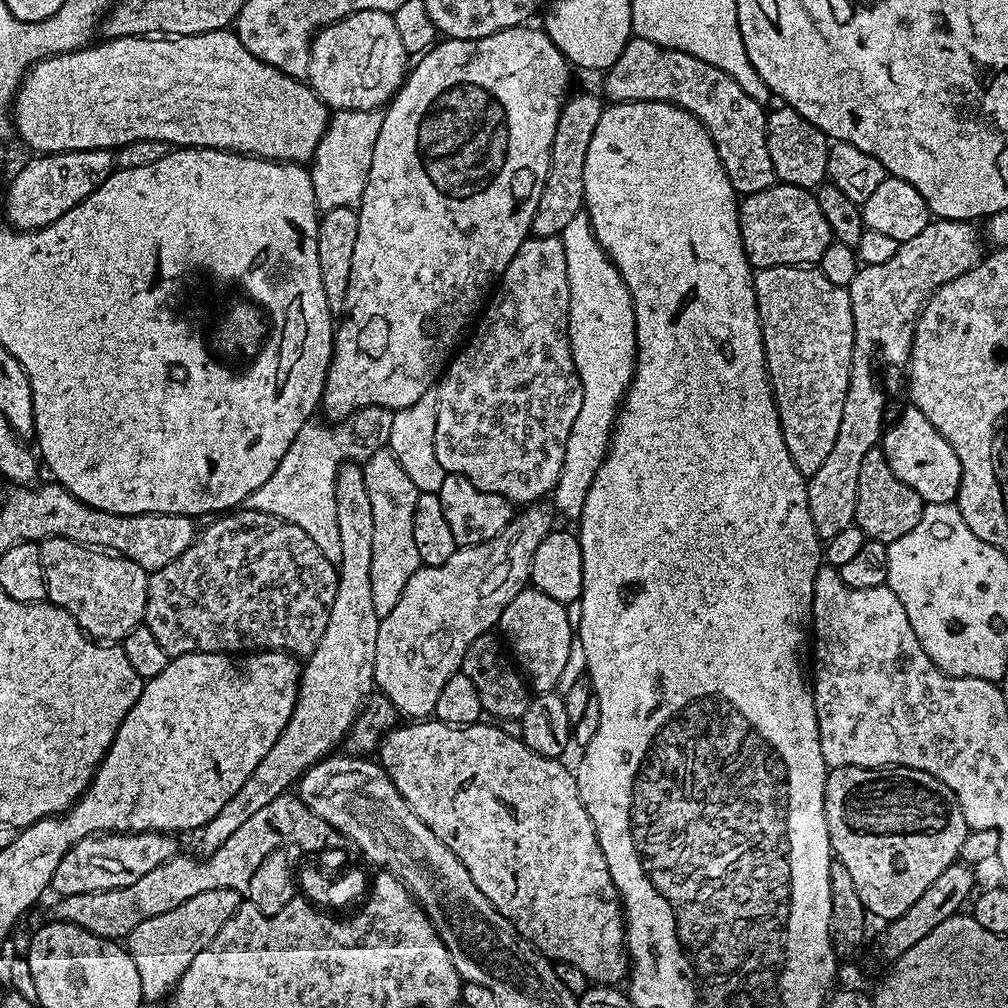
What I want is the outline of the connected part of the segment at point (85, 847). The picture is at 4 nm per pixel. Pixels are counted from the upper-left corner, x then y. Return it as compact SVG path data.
M130 832L127 834L97 834L87 836L84 840L79 840L58 862L58 870L54 870L51 891L57 897L69 896L70 894L90 894L98 890L114 890L122 886L130 886L133 882L138 882L138 878L150 874L154 866L162 866L169 858L177 855L176 848L177 837L163 832Z

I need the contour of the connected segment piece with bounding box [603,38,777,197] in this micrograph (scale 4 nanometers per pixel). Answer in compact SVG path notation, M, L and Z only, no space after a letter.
M629 39L628 44L618 54L613 64L608 65L604 76L603 95L609 96L612 104L629 104L630 102L666 102L685 108L710 134L714 146L718 150L718 158L726 170L726 178L730 178L730 186L741 197L758 194L758 190L766 190L777 183L774 162L770 162L770 150L766 146L768 133L768 112L765 105L754 102L730 74L718 70L718 66L710 66L710 62L702 62L702 58L694 58L682 50L663 48L649 40Z

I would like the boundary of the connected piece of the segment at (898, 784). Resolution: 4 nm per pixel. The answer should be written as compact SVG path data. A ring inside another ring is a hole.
M842 766L831 769L824 778L824 817L828 827L828 837L832 843L833 857L840 860L842 866L846 866L846 871L849 872L855 888L858 889L858 898L862 898L865 913L872 918L877 916L881 922L897 920L899 916L906 914L906 910L910 910L910 906L914 906L914 902L918 902L918 898L922 898L923 892L932 885L934 878L938 878L938 874L942 874L942 870L946 870L952 864L957 863L962 850L962 842L966 842L970 831L966 826L966 818L962 818L962 810L958 806L955 794L945 784L938 782L938 778L934 778L922 770L895 766L887 768Z

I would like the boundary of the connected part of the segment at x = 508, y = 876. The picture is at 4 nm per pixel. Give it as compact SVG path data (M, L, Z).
M425 718L419 722L408 722L403 726L397 726L380 741L380 747L378 749L378 763L383 768L385 774L391 778L394 782L394 786L402 794L402 798L412 807L414 814L418 814L418 818L426 825L433 834L437 836L442 843L452 851L454 855L466 866L466 870L470 870L470 878L474 878L474 886L478 886L478 890L482 890L482 894L486 894L486 898L492 903L495 908L507 918L507 920L520 932L520 935L532 945L533 948L538 952L543 952L548 957L549 961L552 962L563 962L570 966L578 966L578 970L582 970L582 974L588 976L589 981L595 982L597 985L611 985L616 986L625 979L626 973L630 968L630 957L626 951L626 925L624 923L624 905L620 899L620 892L614 886L614 878L610 878L610 870L606 866L606 858L602 854L600 849L600 843L596 837L596 828L592 824L590 814L586 814L586 806L582 802L582 798L578 794L578 786L576 785L576 778L571 767L567 768L566 765L562 764L559 759L552 759L550 757L542 757L535 753L534 750L528 749L524 744L524 741L519 735L514 734L511 736L508 732L503 732L500 727L495 723L487 724L487 722L481 722L478 724L471 724L465 728L455 728L449 724L443 724L441 720L435 718Z

